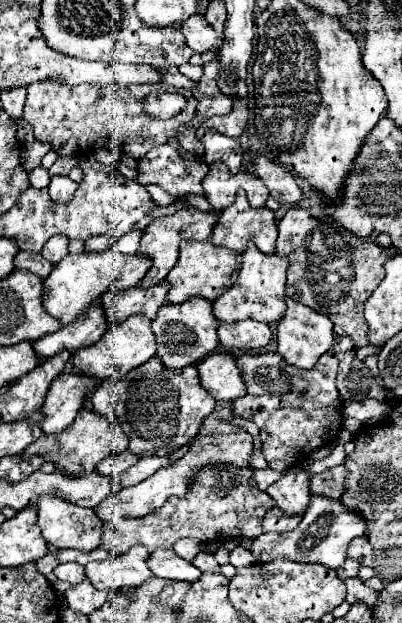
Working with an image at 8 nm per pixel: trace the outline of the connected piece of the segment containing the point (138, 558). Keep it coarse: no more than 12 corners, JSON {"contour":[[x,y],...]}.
{"contour":[[136,544],[124,554],[86,564],[98,590],[138,586],[152,576],[148,550]]}

